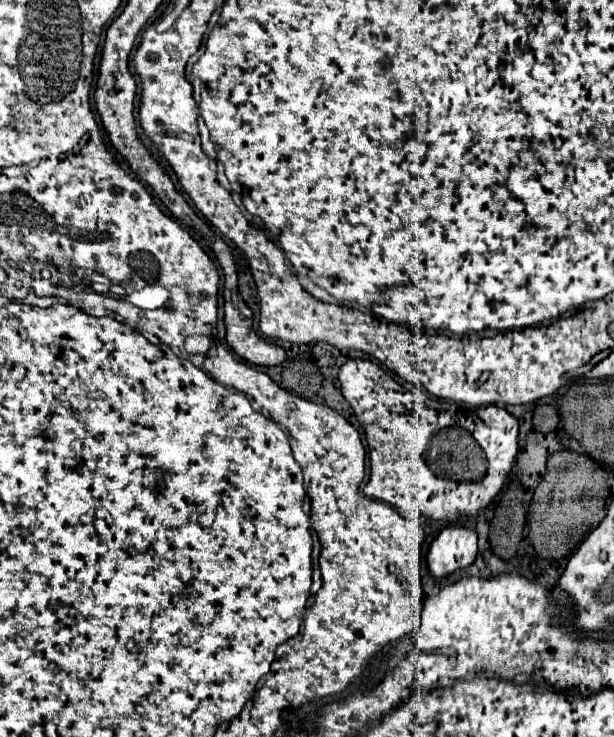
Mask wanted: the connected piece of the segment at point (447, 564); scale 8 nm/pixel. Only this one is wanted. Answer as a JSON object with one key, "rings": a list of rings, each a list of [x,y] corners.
{"rings":[[[448,525],[432,541],[428,551],[428,567],[434,577],[444,577],[456,569],[474,563],[478,551],[478,535],[462,525]]]}

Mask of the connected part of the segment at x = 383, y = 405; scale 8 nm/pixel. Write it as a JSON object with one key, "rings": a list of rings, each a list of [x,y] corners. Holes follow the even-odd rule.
{"rings":[[[348,359],[340,367],[338,379],[344,399],[352,405],[354,415],[364,429],[361,438],[367,454],[360,491],[364,488],[366,497],[384,501],[402,511],[418,511],[432,519],[448,519],[454,523],[464,515],[480,513],[510,479],[510,471],[518,453],[518,421],[504,407],[488,405],[478,409],[442,409],[442,401],[438,401],[438,397],[430,397],[424,391],[414,393],[402,387],[370,359]],[[462,427],[466,427],[472,435]],[[428,449],[436,471],[432,471],[430,463],[426,461]]]}

